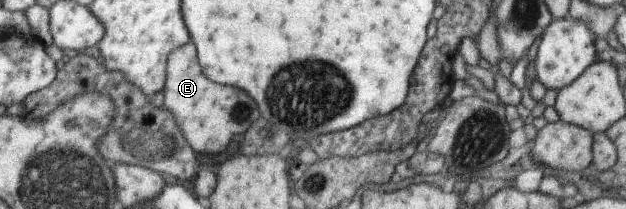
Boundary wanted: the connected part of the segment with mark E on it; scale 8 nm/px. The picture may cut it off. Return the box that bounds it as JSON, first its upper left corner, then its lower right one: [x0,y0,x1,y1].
[163,41,260,155]

